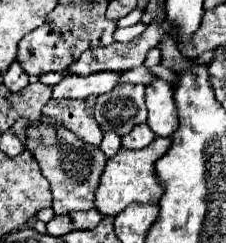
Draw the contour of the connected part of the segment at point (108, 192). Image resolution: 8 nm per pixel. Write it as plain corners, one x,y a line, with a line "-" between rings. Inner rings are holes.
156,137
144,149
128,151
128,149
122,147
112,159
108,159
106,161
106,169
104,169
104,177
100,177
100,187
96,189
96,209
102,215
116,217
130,203
158,205
158,201
160,201
160,197
162,197
164,191
162,191
156,175
154,175
154,163
168,151
168,147
170,147
170,139

